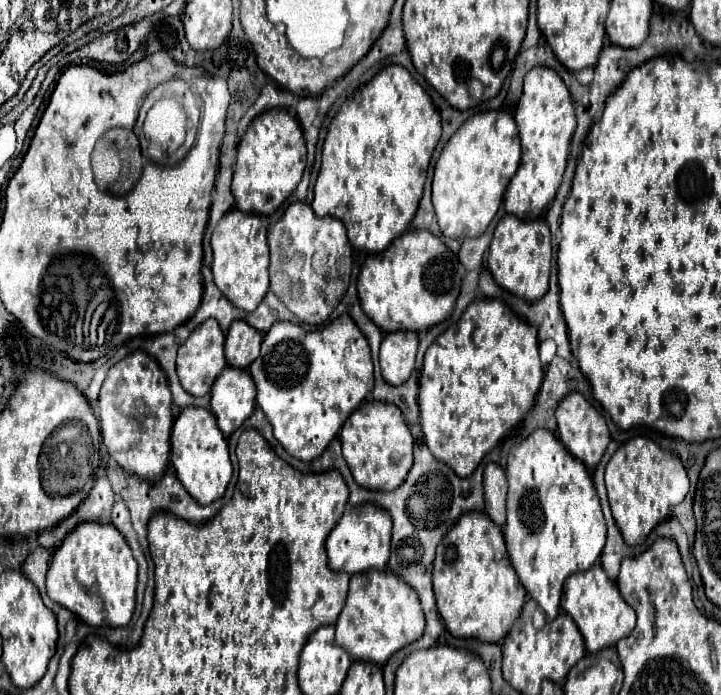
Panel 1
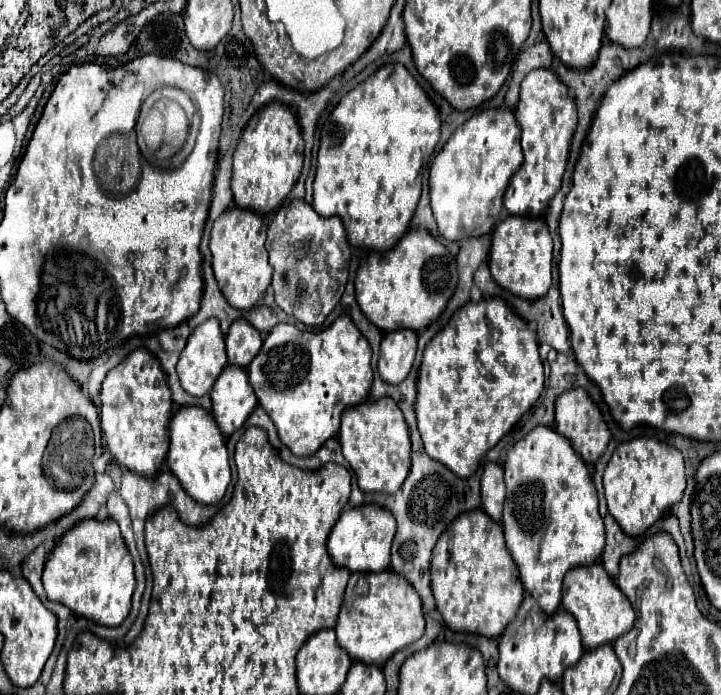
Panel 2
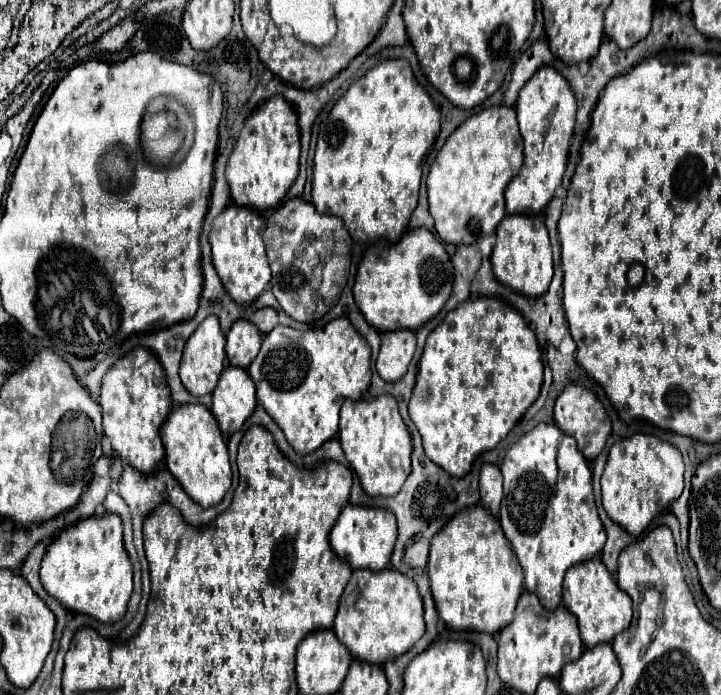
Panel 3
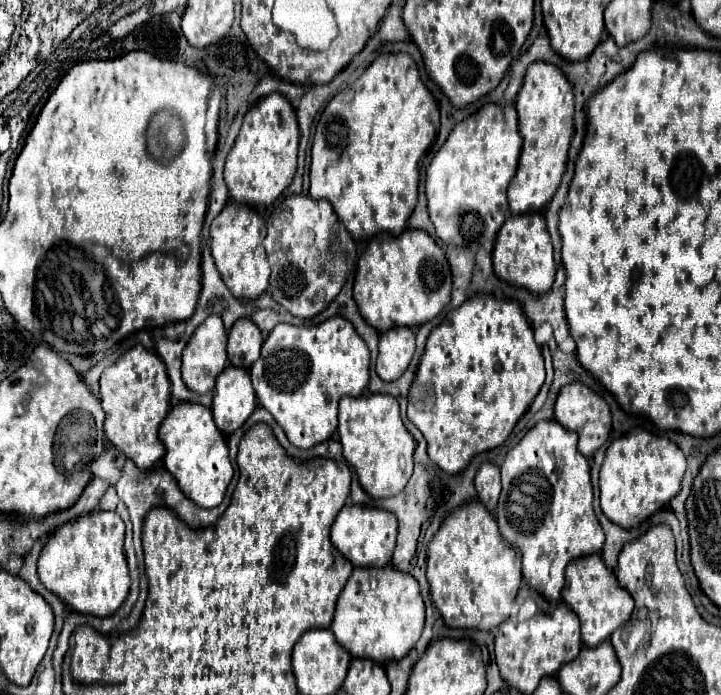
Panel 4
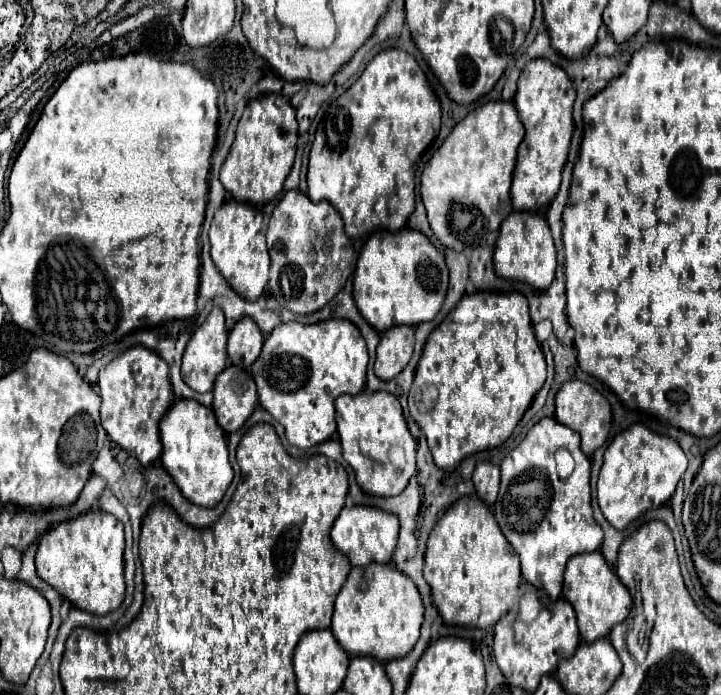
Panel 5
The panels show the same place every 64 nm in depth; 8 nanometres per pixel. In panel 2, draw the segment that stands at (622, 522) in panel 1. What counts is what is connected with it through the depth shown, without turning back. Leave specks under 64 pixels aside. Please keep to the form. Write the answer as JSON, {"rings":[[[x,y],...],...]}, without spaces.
{"rings":[[[646,436],[618,444],[604,470],[608,512],[620,524],[620,528],[628,532],[628,536],[644,534],[660,516],[668,514],[670,506],[682,498],[684,488],[686,476],[680,450]]]}

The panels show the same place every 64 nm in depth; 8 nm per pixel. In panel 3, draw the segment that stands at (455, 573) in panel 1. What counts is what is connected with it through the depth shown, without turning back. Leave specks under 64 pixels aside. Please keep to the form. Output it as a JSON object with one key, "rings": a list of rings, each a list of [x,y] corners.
{"rings":[[[476,504],[476,508],[466,508],[464,512],[456,512],[456,516],[452,516],[452,520],[432,538],[428,576],[436,610],[450,628],[496,634],[500,628],[512,622],[516,602],[522,594],[522,568],[498,520],[480,504]]]}

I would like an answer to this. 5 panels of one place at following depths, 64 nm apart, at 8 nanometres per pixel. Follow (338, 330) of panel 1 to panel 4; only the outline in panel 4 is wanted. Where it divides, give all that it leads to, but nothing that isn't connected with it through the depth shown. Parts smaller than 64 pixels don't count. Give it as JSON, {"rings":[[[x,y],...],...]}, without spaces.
{"rings":[[[334,316],[318,326],[276,324],[276,328],[264,340],[262,354],[252,364],[250,376],[252,376],[258,402],[284,428],[288,440],[296,448],[306,450],[334,436],[338,428],[338,400],[342,396],[360,396],[366,390],[368,366],[370,366],[370,352],[366,342],[358,336],[352,324],[348,324],[348,320]]]}

